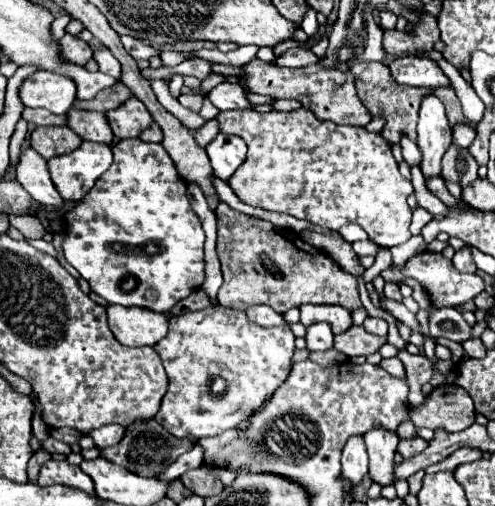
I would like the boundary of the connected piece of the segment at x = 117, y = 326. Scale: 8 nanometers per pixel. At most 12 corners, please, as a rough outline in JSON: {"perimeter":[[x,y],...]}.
{"perimeter":[[107,308],[109,328],[123,346],[155,346],[167,314]]}

